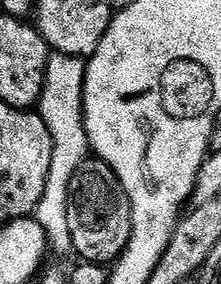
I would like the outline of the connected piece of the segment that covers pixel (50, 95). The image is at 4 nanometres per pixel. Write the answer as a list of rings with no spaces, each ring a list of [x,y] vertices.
[[[52,54],[47,62],[45,85],[39,94],[37,114],[43,118],[49,133],[53,137],[53,161],[47,174],[47,184],[43,196],[39,198],[39,208],[34,219],[43,227],[49,237],[66,237],[69,233],[67,224],[67,186],[89,155],[87,130],[83,124],[83,86],[87,76],[87,64],[80,56]]]

